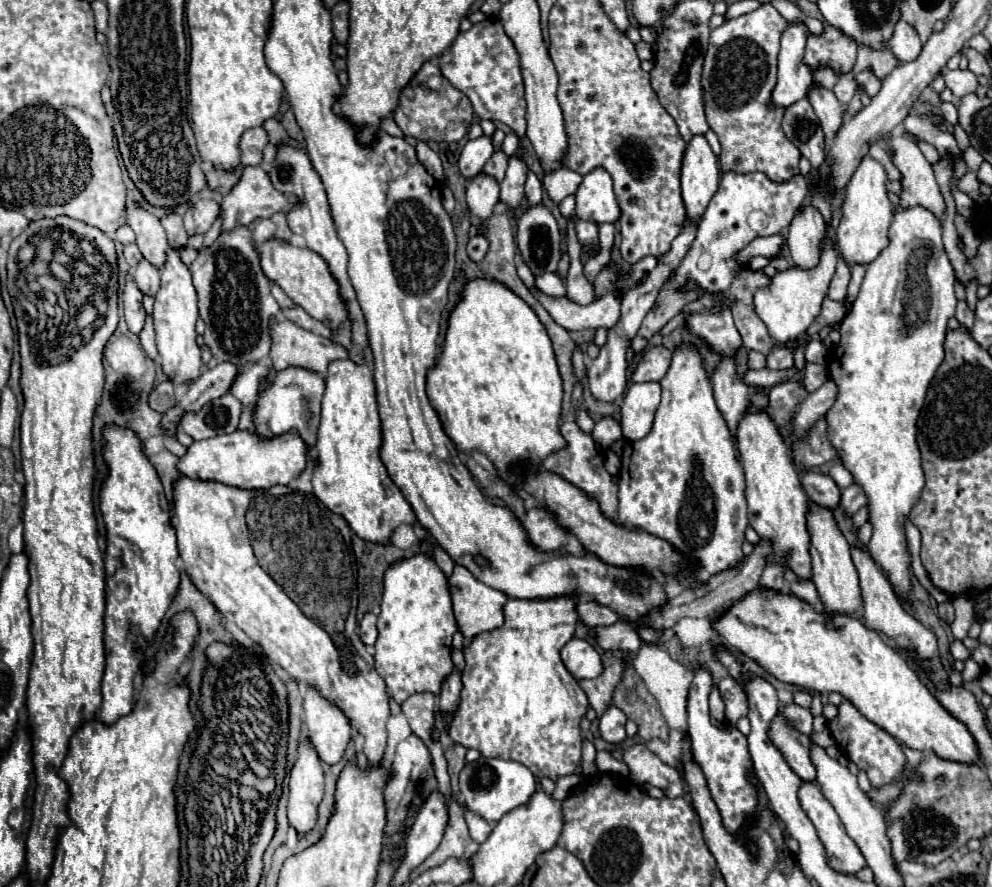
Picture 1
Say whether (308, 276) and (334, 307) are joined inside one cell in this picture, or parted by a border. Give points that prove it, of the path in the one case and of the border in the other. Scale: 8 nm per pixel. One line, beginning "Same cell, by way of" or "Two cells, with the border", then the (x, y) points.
Same cell, by way of (312, 280)

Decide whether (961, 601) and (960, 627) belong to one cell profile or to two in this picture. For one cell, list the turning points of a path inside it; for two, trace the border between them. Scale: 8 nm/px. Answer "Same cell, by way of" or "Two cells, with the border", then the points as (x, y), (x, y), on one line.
Same cell, by way of (962, 614)

